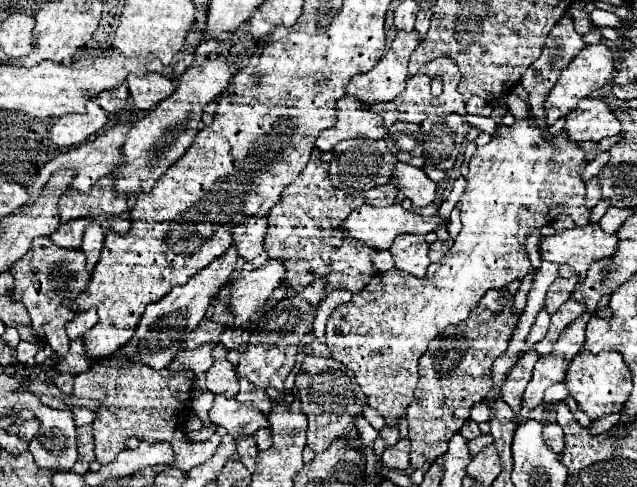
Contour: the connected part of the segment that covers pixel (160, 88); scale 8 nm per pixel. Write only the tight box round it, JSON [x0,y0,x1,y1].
[128,73,174,109]

